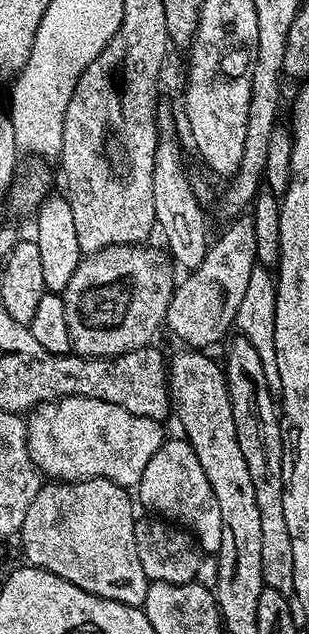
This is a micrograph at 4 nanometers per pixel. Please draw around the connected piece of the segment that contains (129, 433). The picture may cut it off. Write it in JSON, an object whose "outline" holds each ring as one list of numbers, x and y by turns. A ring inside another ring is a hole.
{"outline":[[67,397,66,399,55,399,52,403,41,403,34,407,27,415,27,426,29,429,29,452,35,461,35,465,41,471,42,476,48,477,53,481,72,481,75,479,110,479,112,483,118,483,120,487,126,489,136,488,143,477,143,469,147,469,147,461,151,461,151,457,155,457,155,453,161,448,162,443,167,438,167,432,161,428,162,424,155,419,147,417,139,417,127,413,127,409,123,409,119,405,111,405,107,401,99,401,91,397]]}

